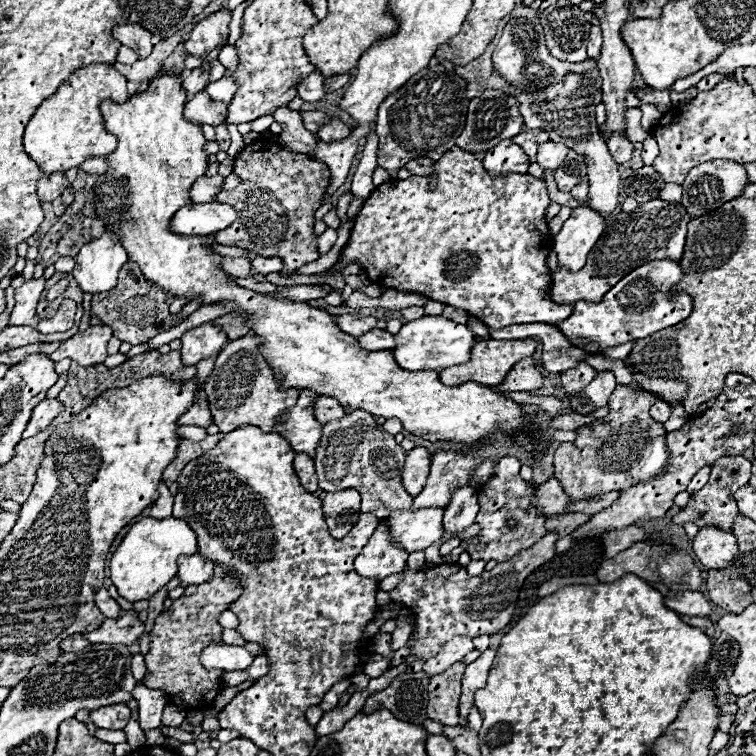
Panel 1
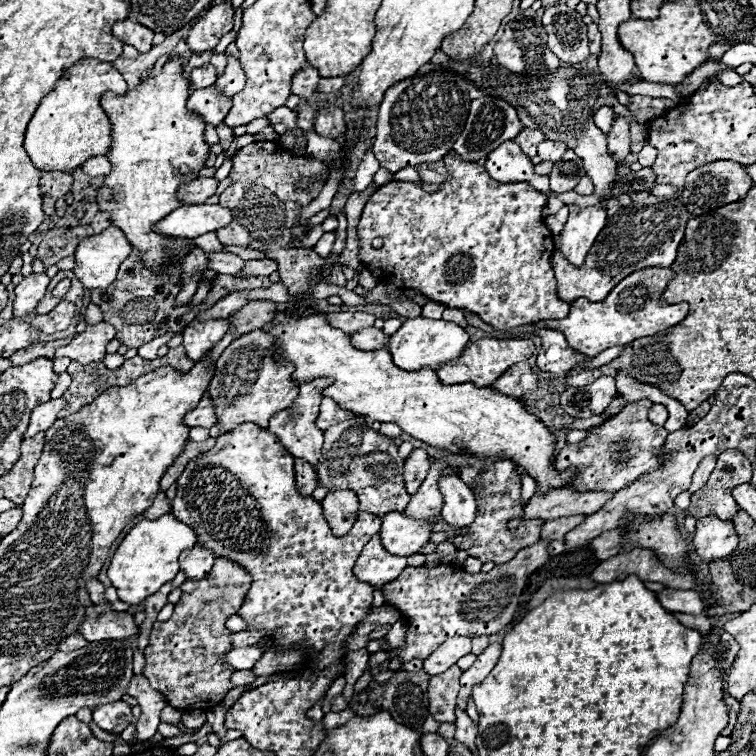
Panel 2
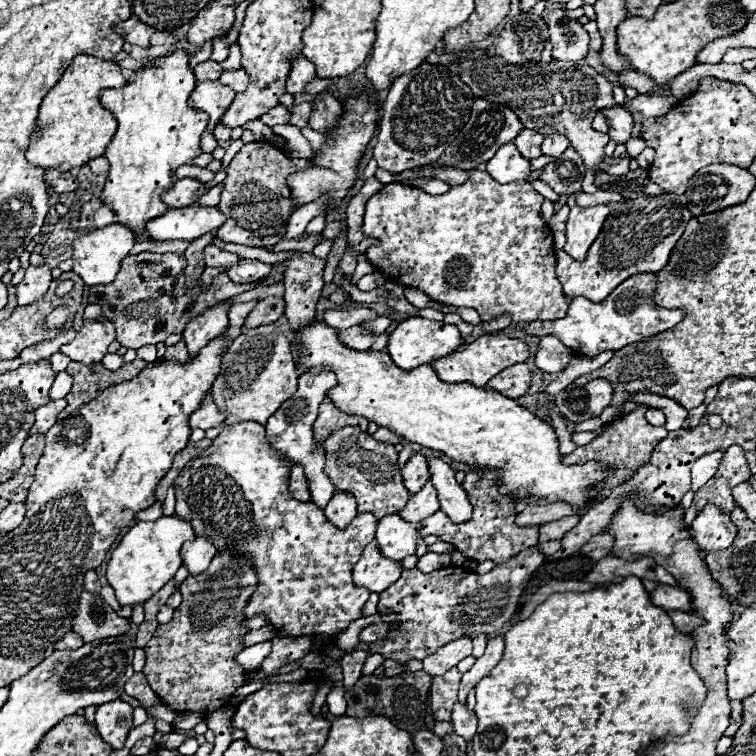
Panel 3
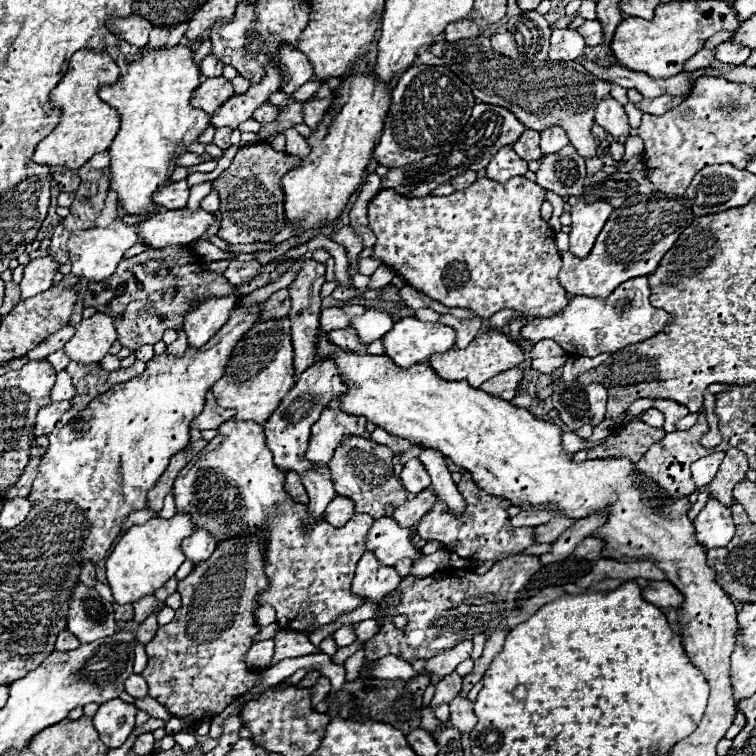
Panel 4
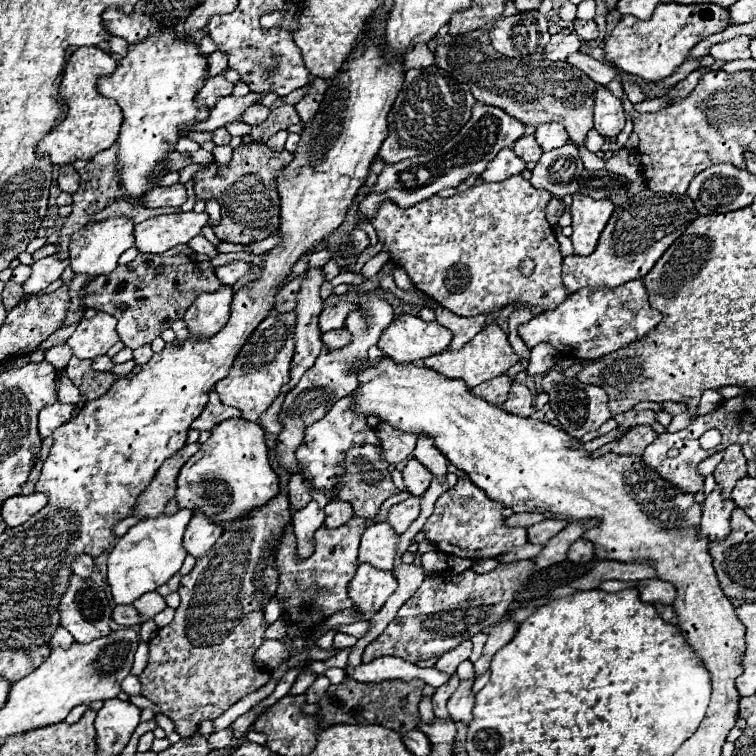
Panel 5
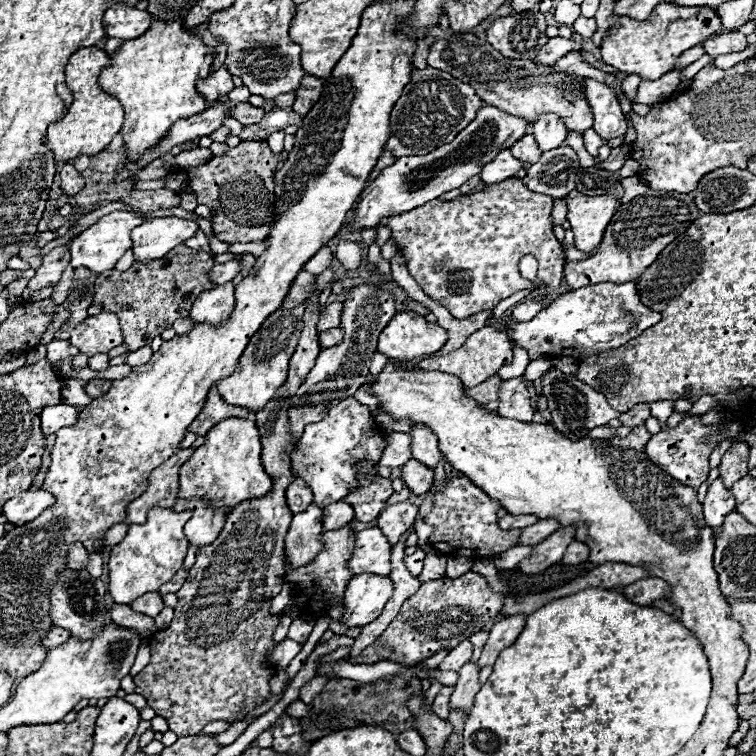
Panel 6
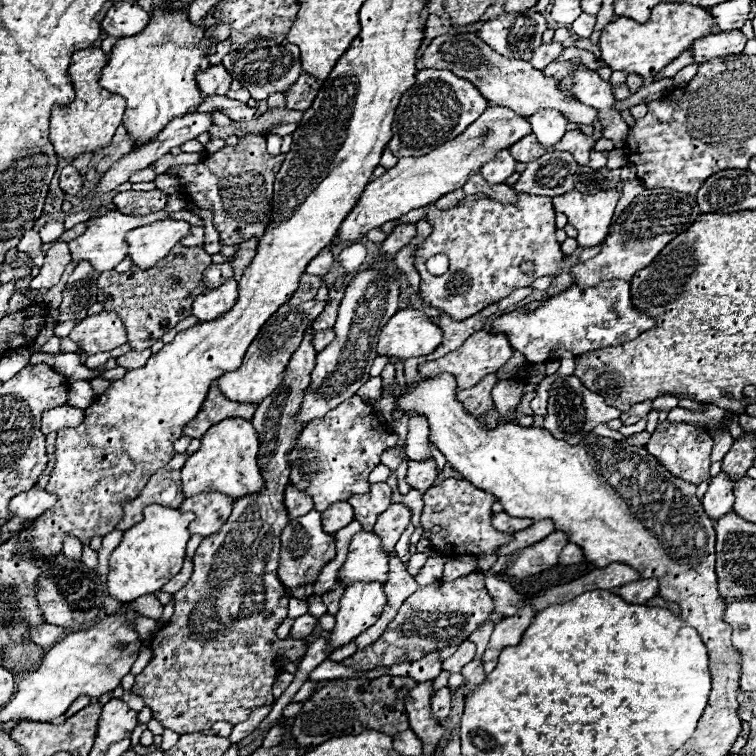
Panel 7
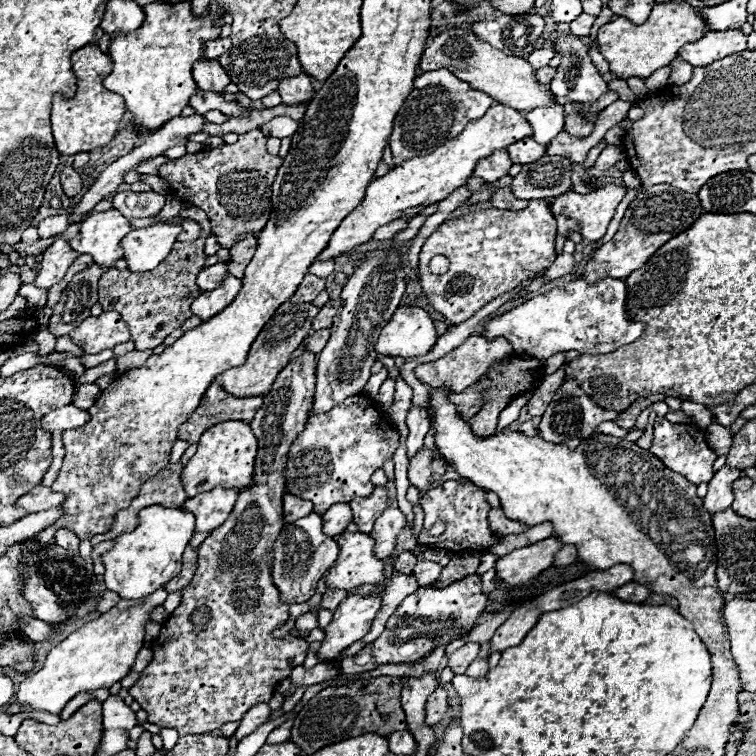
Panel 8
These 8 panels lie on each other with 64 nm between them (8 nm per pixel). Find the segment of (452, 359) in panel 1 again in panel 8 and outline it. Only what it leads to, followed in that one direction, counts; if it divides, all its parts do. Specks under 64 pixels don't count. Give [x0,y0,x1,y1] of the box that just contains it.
[374,306,436,358]

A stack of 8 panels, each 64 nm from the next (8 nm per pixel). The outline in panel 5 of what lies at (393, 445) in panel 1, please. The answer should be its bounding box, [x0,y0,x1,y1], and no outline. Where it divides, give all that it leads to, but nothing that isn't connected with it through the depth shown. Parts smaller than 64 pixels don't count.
[336,444,400,518]

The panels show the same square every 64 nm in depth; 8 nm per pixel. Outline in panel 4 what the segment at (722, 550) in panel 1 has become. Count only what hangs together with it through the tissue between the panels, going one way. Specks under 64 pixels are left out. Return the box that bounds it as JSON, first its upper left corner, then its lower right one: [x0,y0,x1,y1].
[694,498,734,548]

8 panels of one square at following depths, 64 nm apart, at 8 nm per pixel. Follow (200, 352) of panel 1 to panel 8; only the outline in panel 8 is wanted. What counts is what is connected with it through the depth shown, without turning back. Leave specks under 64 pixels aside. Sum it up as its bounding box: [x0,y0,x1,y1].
[192,276,242,322]

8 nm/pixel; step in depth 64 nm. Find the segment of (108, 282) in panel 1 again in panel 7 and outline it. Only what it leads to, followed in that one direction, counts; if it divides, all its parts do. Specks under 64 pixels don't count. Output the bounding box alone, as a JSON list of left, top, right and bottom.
[68,194,184,272]

